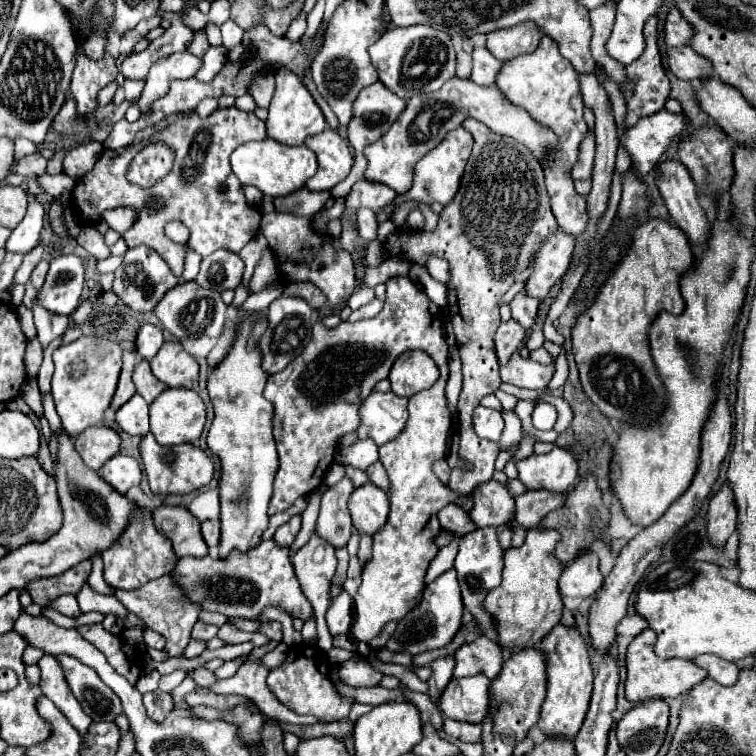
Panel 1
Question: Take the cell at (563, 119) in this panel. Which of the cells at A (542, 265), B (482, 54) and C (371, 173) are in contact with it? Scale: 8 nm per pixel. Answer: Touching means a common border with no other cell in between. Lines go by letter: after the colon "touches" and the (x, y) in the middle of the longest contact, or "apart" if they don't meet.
A: touches (566, 233)
B: touches (497, 73)
C: touches (532, 117)

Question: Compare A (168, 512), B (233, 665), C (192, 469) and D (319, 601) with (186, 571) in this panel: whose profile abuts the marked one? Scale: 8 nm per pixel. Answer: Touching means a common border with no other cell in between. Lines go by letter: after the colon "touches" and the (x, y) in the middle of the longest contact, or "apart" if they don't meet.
A: touches (192, 556)
B: apart
C: apart
D: touches (300, 586)

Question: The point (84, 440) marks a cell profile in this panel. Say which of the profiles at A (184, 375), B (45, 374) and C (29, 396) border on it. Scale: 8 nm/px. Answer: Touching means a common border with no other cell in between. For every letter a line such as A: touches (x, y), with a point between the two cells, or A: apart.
A: apart
B: apart
C: apart

